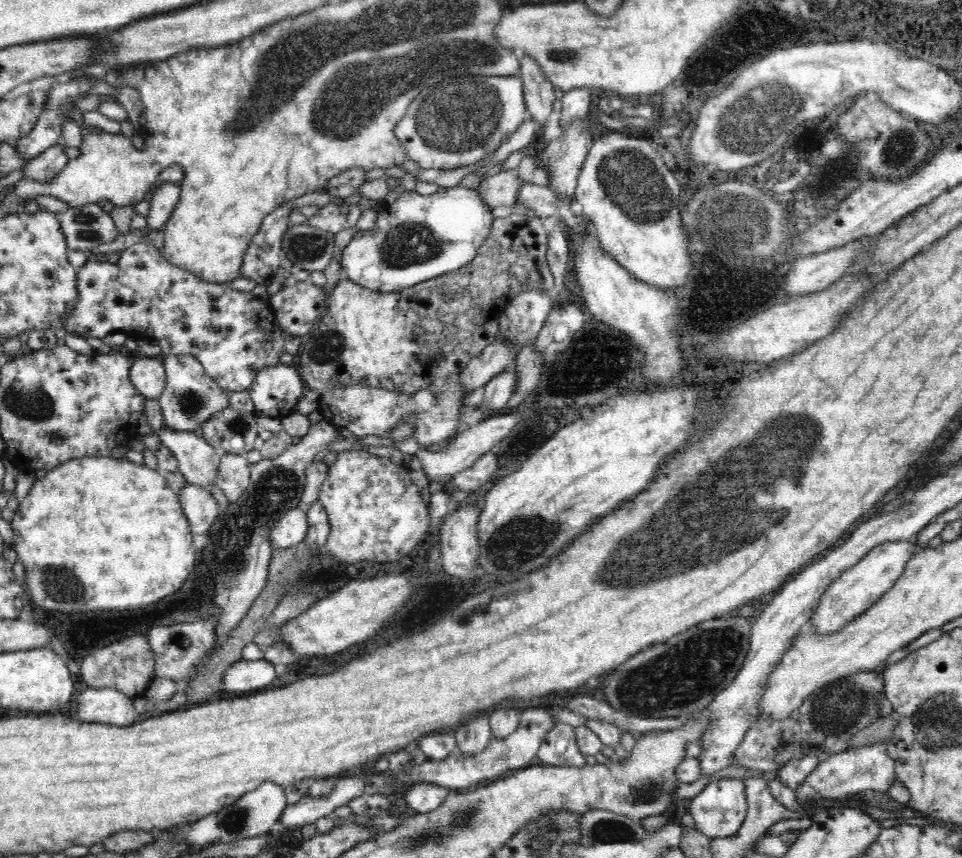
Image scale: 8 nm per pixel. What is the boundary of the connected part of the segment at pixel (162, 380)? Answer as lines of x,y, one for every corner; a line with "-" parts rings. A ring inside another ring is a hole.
161,357
136,359
131,364
129,375
135,390
144,399
160,399
167,381

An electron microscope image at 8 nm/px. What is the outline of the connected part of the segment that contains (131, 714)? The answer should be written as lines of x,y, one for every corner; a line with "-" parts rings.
88,687
77,697
78,718
88,723
130,726
139,715
133,702
133,699
119,690

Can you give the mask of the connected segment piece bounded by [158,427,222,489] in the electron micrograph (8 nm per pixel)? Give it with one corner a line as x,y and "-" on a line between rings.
164,427
158,432
161,444
170,449
174,457
178,461
179,471
189,484
198,485
206,489
211,484
215,484
222,454
219,453
209,442
206,442
200,436
196,436
195,432
181,432
180,430
171,430

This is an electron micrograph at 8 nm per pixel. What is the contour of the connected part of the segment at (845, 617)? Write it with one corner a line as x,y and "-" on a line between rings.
915,541
883,542
875,546
862,557
860,562
854,563
849,569
843,570
822,593
819,603
811,614
807,627
813,626
817,634
836,634
854,618
864,614
903,573
906,563
914,553
920,550

